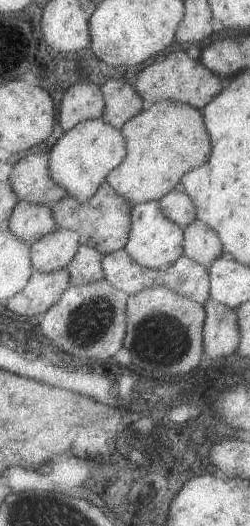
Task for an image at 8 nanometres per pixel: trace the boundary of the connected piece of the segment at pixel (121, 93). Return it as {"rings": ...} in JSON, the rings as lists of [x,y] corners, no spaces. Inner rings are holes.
{"rings":[[[119,77],[106,80],[101,90],[107,103],[103,120],[118,131],[123,131],[126,122],[140,115],[147,106],[133,84],[122,83]]]}

